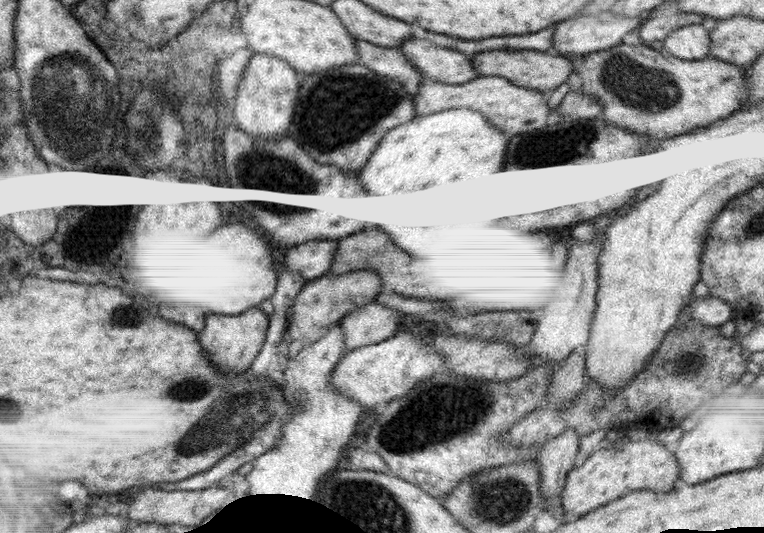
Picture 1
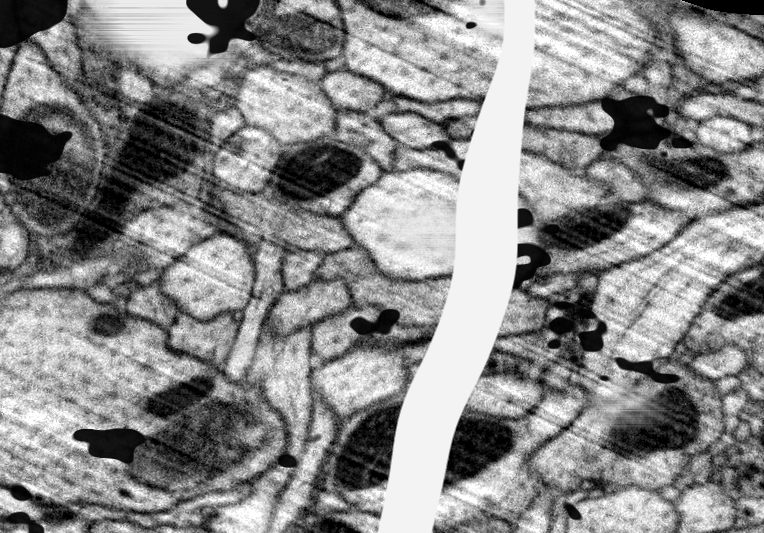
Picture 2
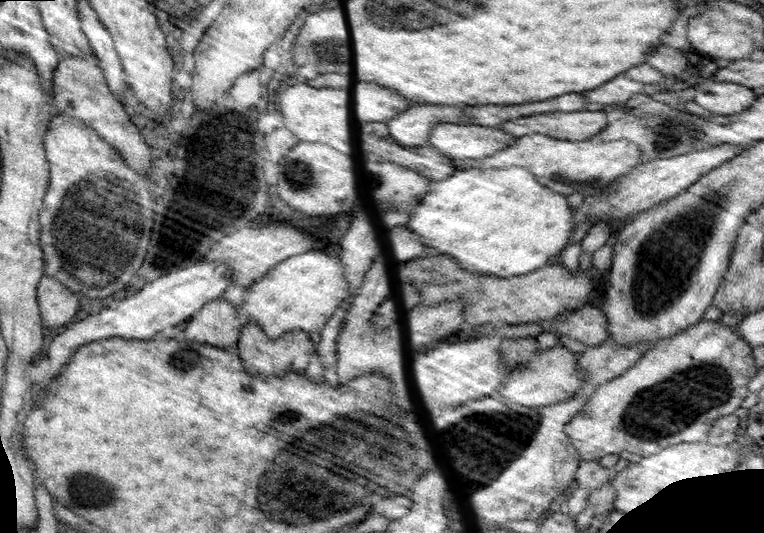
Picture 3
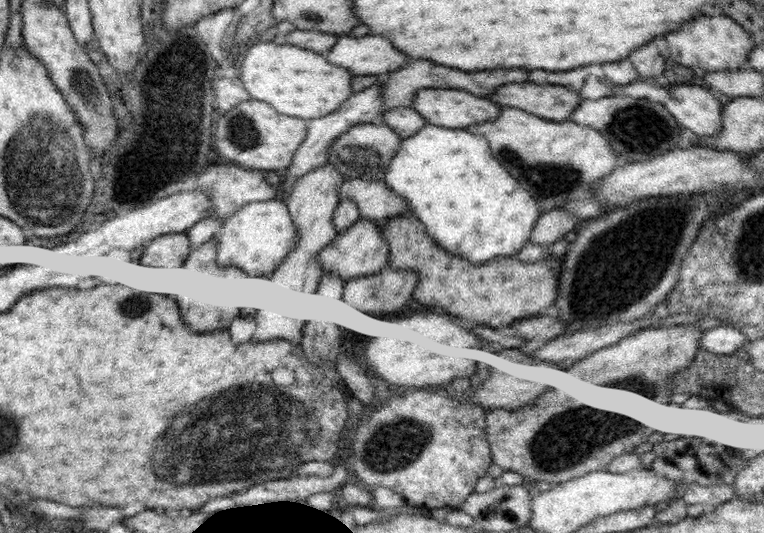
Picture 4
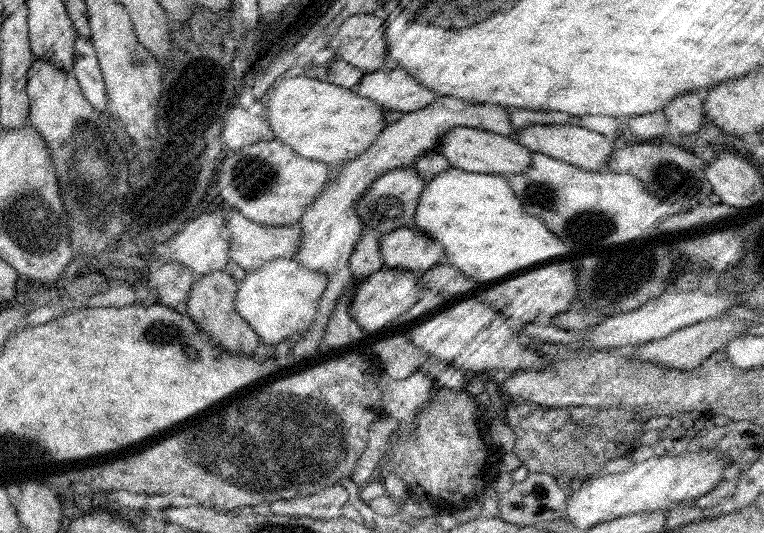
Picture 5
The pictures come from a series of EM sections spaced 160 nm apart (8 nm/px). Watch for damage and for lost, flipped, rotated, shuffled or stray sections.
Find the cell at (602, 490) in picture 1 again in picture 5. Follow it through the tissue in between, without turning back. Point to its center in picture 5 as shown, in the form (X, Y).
(660, 482)

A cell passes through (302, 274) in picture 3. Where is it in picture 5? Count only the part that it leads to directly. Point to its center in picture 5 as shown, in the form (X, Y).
(280, 298)

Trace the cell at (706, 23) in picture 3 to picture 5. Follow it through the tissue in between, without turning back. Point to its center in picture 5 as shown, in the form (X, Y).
(746, 104)

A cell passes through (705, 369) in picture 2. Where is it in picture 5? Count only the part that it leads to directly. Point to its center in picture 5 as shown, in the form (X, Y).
(749, 352)

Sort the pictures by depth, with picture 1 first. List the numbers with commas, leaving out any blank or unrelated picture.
1, 2, 3, 4, 5

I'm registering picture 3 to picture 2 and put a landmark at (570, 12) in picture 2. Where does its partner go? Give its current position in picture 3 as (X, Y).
(545, 4)

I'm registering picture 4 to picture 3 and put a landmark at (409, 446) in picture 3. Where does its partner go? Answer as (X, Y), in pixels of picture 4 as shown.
(289, 421)

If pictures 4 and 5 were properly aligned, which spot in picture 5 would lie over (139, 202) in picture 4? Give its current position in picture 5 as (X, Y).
(133, 239)

